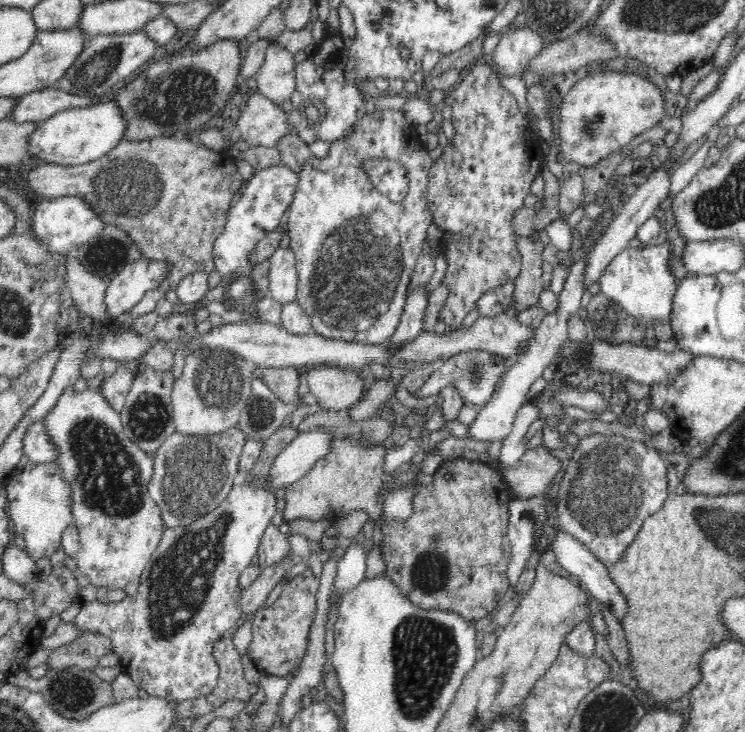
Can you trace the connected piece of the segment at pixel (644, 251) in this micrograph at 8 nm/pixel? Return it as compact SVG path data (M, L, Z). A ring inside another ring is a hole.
M669 242L638 249L628 246L616 255L599 278L600 292L618 303L630 316L645 326L653 320L669 320L673 296L677 287L668 265L671 251Z

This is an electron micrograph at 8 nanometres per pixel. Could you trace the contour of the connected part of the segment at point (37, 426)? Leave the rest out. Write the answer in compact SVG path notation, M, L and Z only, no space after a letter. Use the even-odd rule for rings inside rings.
M42 420L28 425L23 438L23 454L32 463L50 463L57 460L57 448L46 434Z

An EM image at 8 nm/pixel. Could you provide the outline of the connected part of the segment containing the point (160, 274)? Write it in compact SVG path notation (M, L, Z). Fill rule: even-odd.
M139 257L109 281L105 290L105 312L118 316L130 311L147 290L155 289L167 275L167 262Z

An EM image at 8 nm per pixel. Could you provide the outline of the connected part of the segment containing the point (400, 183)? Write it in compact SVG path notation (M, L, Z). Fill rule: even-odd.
M387 157L366 159L361 162L373 187L381 195L388 196L394 203L400 203L408 195L407 168L400 161Z

